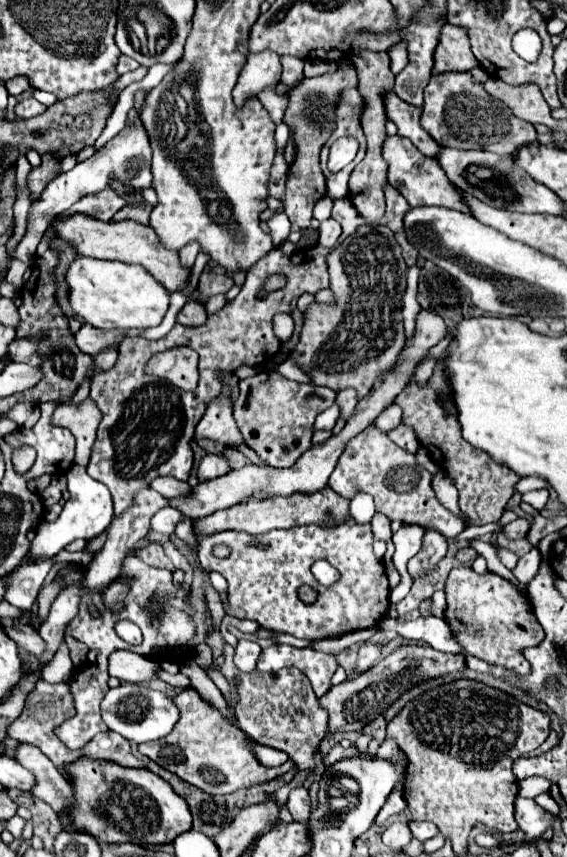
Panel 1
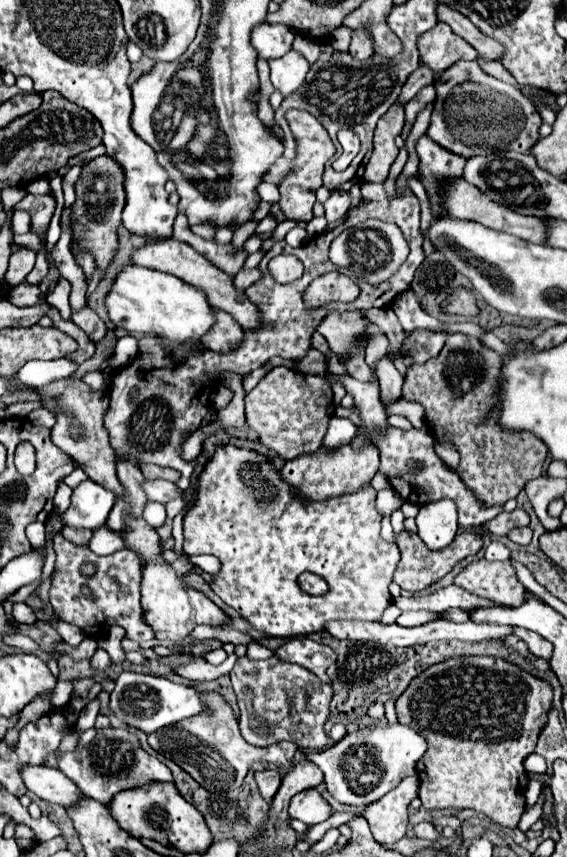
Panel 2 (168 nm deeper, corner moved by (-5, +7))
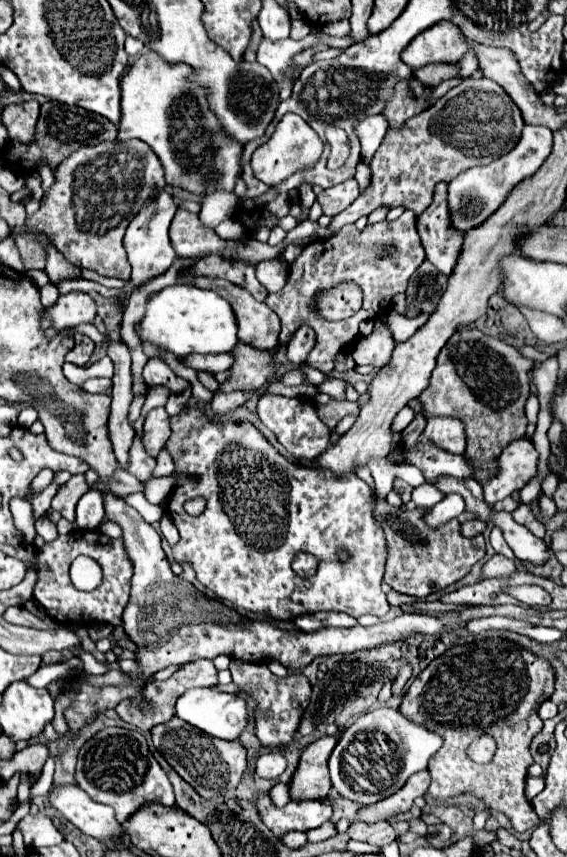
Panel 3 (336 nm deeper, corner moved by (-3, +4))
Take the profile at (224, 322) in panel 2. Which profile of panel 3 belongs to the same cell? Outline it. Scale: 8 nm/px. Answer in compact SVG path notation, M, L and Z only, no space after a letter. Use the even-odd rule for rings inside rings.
M237 343L233 355L235 365L229 369L231 379L221 385L219 393L229 393L235 389L259 389L261 385L269 383L275 377L275 359L267 351L257 351L253 347Z

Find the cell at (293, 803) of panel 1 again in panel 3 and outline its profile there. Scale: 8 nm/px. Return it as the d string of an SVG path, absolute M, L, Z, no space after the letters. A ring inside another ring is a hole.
M255 793L255 807L261 821L273 831L275 837L283 839L289 831L309 831L321 827L331 819L331 805L327 801L291 801L285 807L275 807L269 795Z

